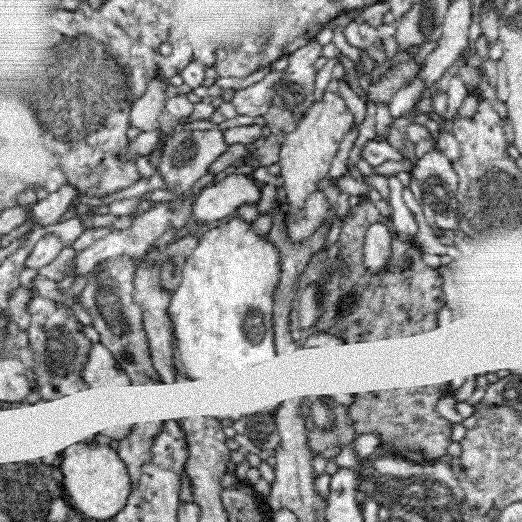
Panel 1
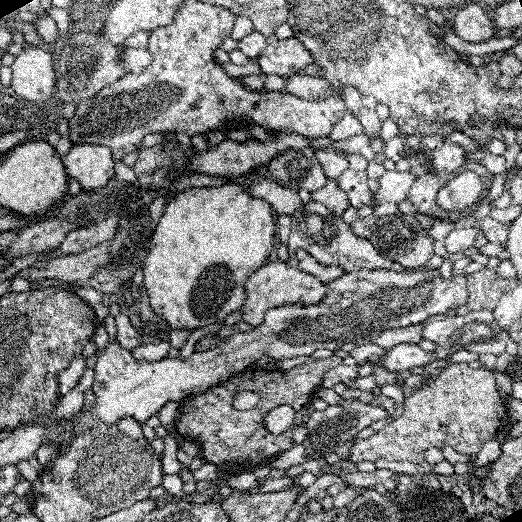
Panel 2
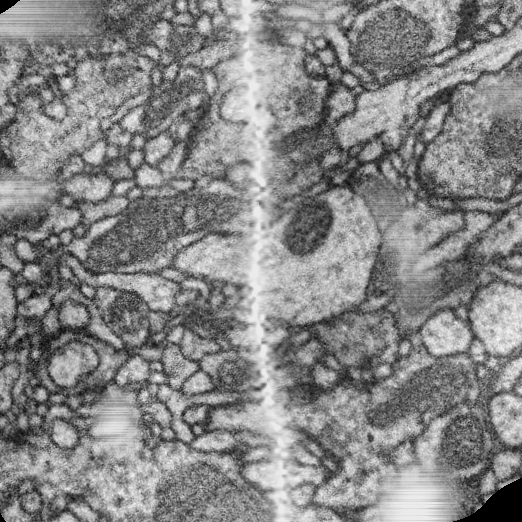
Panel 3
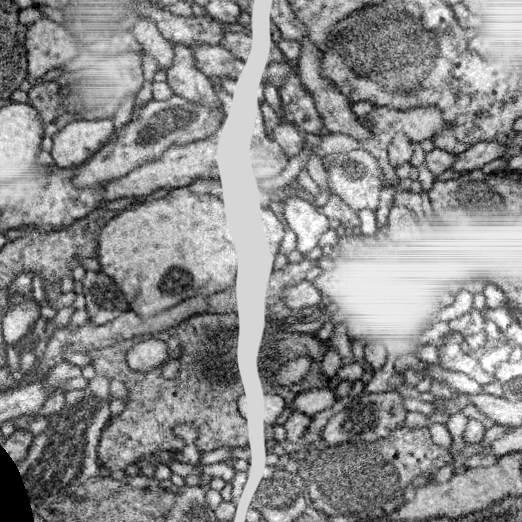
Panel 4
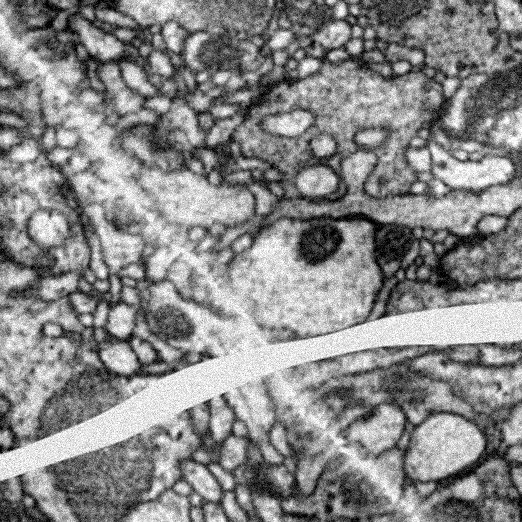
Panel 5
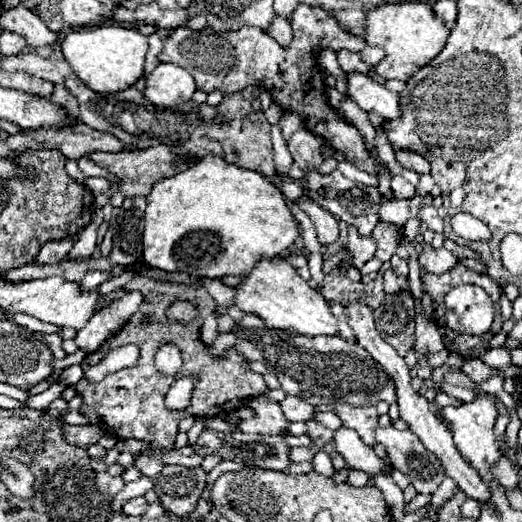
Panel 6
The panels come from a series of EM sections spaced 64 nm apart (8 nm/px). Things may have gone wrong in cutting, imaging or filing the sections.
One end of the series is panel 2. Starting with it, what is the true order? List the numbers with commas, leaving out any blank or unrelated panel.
2, 3, 6, 5, 1, 4

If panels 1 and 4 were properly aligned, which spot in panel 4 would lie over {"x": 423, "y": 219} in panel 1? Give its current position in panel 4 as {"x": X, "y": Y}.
{"x": 326, "y": 413}

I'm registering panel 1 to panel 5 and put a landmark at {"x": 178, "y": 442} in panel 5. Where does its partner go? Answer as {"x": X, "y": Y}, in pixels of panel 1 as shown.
{"x": 99, "y": 166}

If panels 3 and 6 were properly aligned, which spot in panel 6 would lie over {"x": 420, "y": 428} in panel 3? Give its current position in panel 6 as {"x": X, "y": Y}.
{"x": 248, "y": 34}

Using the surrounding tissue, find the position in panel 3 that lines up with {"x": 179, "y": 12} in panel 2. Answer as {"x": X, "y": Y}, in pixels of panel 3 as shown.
{"x": 371, "y": 505}

